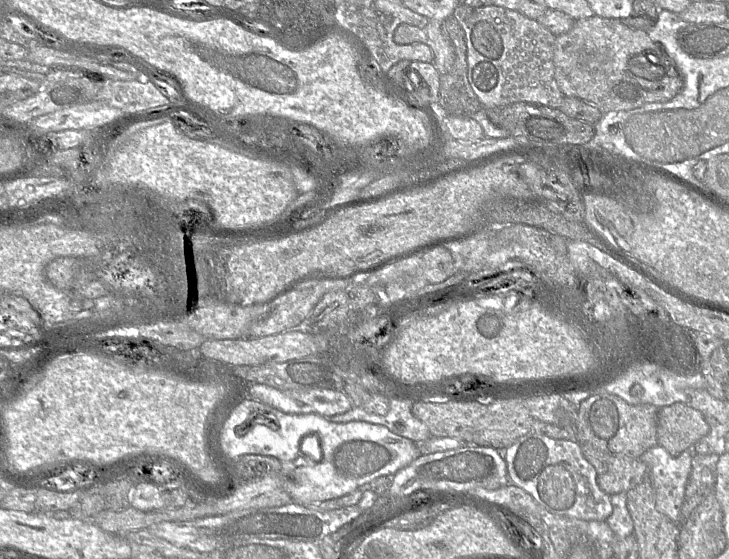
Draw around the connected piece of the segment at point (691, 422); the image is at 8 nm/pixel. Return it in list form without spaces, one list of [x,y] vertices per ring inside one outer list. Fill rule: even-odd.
[[[681,402],[658,409],[657,443],[672,456],[678,456],[709,432],[703,414]]]

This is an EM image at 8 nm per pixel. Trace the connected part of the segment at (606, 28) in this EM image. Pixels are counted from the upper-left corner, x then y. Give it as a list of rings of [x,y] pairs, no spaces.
[[[595,14],[590,18],[576,20],[567,33],[556,36],[553,62],[554,77],[564,96],[590,102],[603,113],[669,101],[684,85],[674,60],[659,43],[649,37],[647,31],[630,28],[619,19],[603,18]]]

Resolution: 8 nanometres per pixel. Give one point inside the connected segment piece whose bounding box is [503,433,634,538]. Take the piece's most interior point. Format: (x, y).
(554, 472)

